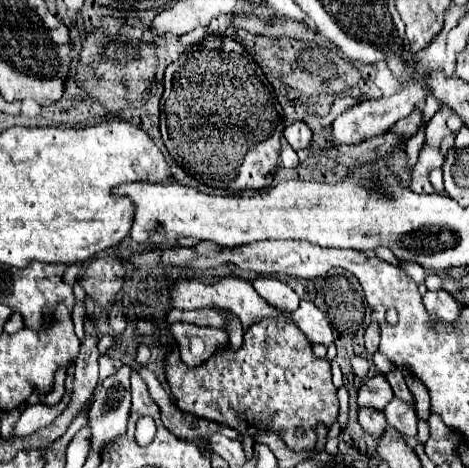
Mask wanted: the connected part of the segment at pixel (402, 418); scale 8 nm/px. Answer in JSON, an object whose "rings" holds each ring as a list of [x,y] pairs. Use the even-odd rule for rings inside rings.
{"rings":[[[393,397],[383,413],[387,417],[387,423],[401,435],[417,435],[417,415],[409,403]]]}

